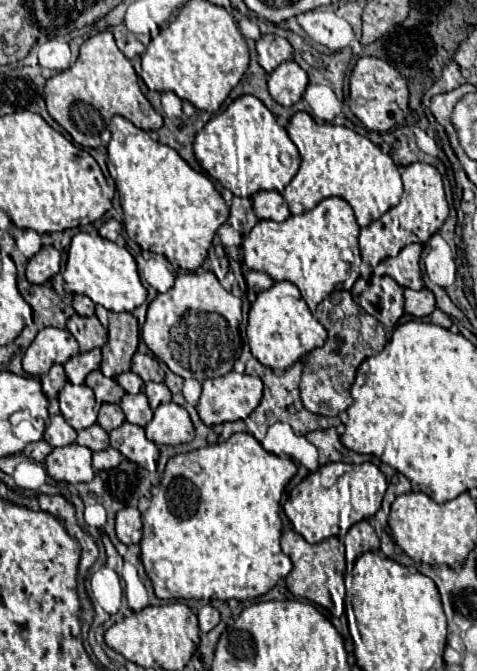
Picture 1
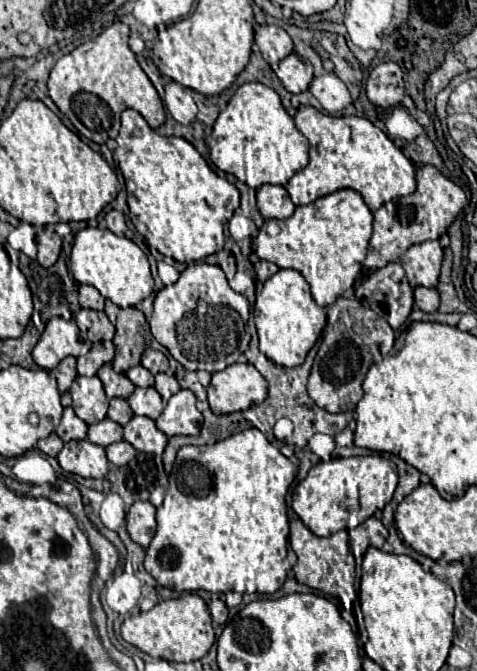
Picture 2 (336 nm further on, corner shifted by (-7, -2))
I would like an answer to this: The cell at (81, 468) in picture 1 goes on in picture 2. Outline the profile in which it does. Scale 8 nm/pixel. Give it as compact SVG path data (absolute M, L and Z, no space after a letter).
M70 440L56 456L62 470L82 478L104 478L108 472L108 458L102 446L88 440Z

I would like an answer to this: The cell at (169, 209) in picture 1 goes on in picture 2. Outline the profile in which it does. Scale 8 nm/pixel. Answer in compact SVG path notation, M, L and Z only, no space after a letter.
M136 110L122 112L122 128L115 140L118 146L114 156L124 176L130 220L146 238L148 246L156 248L164 256L174 258L176 262L196 262L222 250L224 226L240 206L240 192L236 186L218 176L190 142L178 136L160 136Z

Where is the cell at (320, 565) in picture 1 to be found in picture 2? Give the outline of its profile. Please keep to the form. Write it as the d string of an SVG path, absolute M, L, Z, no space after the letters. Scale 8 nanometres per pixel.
M292 520L290 522L290 542L292 548L298 556L298 562L294 566L294 574L296 580L300 584L306 584L314 590L320 590L328 596L334 596L340 599L343 609L356 613L356 621L358 624L358 635L361 642L366 643L368 636L366 634L364 617L360 607L358 592L354 586L355 581L355 559L350 552L350 544L348 544L348 532L340 530L334 536L328 538L320 538L316 534L312 534L302 520Z

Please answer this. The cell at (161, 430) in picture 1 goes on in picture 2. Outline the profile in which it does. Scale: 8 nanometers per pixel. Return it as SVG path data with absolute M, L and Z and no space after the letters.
M180 390L176 392L160 418L156 420L158 430L162 430L166 436L198 436L202 426L202 414L196 408L196 396L192 390Z

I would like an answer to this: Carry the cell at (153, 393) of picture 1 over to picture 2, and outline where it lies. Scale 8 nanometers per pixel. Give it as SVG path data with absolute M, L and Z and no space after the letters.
M166 372L156 374L156 384L154 384L154 388L158 390L158 394L162 396L164 402L168 402L168 398L180 390L176 378L174 378L172 374L166 374Z

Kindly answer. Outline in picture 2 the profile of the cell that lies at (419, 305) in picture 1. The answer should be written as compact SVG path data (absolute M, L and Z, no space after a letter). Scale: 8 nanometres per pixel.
M416 286L414 288L414 306L420 308L422 312L436 312L438 310L438 292L436 292L436 288Z

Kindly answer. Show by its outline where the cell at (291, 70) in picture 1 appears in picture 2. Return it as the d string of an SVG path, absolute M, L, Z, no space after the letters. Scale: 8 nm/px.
M292 52L288 58L284 58L280 62L276 76L280 78L282 86L288 92L300 94L300 92L308 90L308 86L312 82L312 64L306 58L300 58L296 52Z

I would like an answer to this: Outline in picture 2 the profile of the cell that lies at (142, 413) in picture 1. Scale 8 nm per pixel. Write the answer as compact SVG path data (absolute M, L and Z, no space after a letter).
M136 388L128 398L128 404L134 410L134 414L148 416L152 420L156 420L164 410L164 402L154 388Z

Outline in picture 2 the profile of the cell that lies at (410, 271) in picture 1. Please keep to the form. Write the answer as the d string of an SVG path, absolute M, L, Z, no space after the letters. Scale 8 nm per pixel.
M428 240L422 244L410 246L402 256L402 266L406 270L406 278L412 288L416 286L436 286L442 266L442 246L436 240Z

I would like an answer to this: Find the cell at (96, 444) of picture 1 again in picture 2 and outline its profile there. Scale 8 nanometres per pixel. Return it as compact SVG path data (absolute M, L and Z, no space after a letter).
M104 418L102 422L90 424L88 440L106 448L106 446L122 440L122 426L118 422L114 422L114 420L110 420L110 418Z

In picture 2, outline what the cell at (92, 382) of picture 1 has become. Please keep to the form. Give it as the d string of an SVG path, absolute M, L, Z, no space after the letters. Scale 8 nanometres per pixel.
M104 364L104 366L98 370L98 378L102 380L108 398L114 398L114 396L128 398L128 396L134 392L134 384L126 378L126 374L114 372L114 370L112 370L112 364Z

